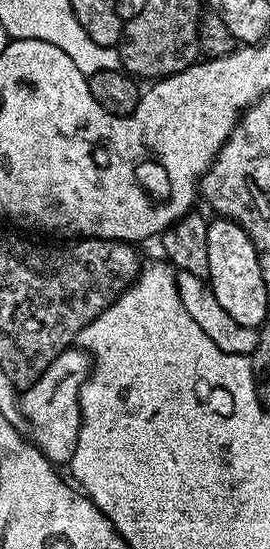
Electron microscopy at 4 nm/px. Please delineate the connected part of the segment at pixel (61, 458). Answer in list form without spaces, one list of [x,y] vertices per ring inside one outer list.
[[[69,349],[59,355],[59,357],[47,367],[29,387],[23,388],[20,395],[20,408],[24,414],[24,422],[27,430],[32,430],[30,434],[31,442],[40,448],[40,452],[54,465],[71,464],[74,457],[74,445],[78,445],[78,429],[80,428],[80,387],[84,380],[88,378],[93,365],[87,351],[83,349]]]

